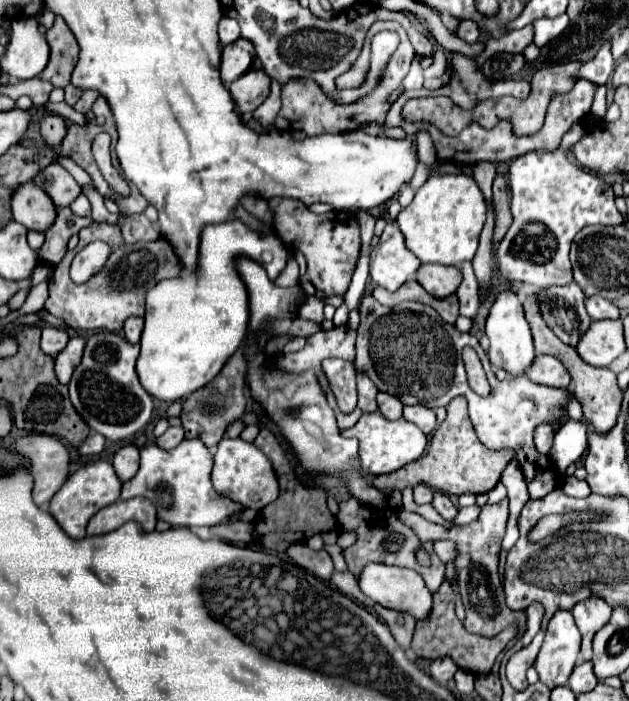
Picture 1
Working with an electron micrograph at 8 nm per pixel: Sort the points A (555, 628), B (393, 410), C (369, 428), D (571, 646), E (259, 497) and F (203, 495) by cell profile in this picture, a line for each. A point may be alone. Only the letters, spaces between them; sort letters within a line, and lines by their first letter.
A D
B
C
E
F

